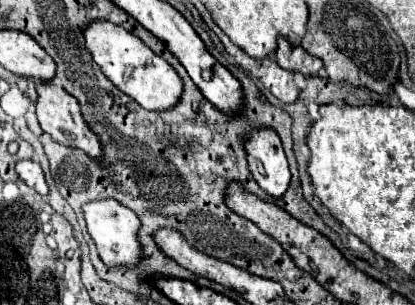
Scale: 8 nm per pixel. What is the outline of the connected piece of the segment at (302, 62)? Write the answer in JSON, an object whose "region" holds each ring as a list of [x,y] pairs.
{"region":[[[278,39],[278,49],[276,49],[276,61],[282,69],[288,71],[298,71],[306,77],[318,75],[318,71],[324,67],[318,57],[312,57],[300,47],[292,47],[286,39]]]}

